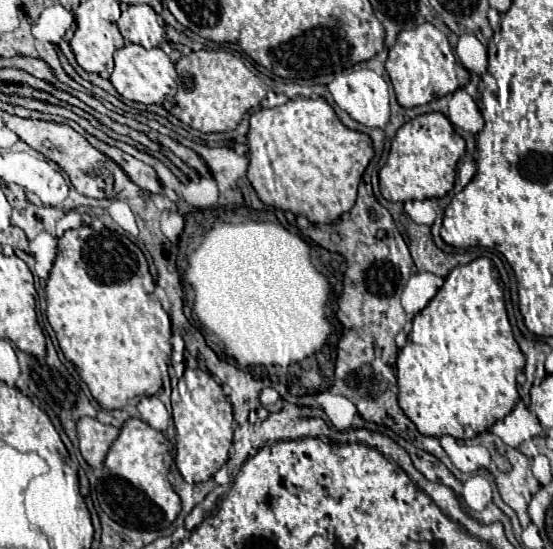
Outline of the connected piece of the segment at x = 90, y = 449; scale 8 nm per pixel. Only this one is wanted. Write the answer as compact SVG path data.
M81 417L77 421L77 435L79 435L79 449L83 459L97 469L103 467L107 451L117 439L119 429L111 425L103 425L93 417Z

